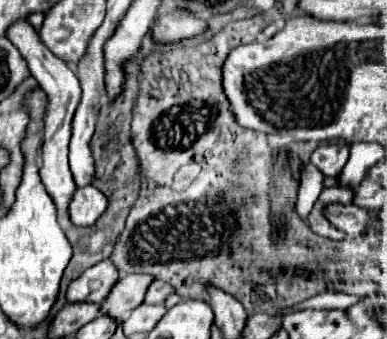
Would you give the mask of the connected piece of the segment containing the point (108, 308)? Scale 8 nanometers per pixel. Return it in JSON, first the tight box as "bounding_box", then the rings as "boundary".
{"bounding_box":[102,274,154,320],"boundary":[[[130,274],[120,278],[120,282],[112,288],[108,300],[102,306],[102,314],[112,314],[112,318],[120,320],[126,312],[134,310],[144,302],[146,290],[154,278],[150,274]]]}

